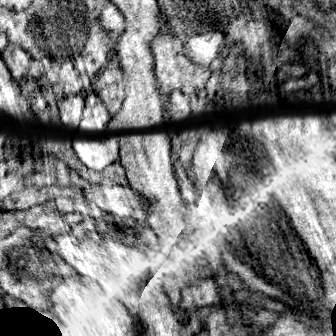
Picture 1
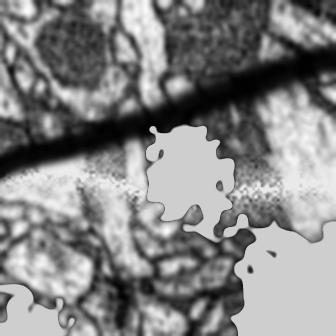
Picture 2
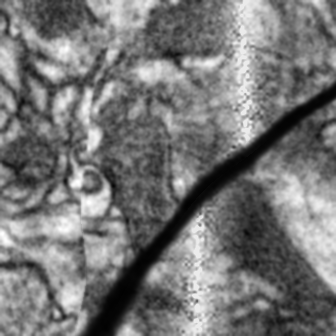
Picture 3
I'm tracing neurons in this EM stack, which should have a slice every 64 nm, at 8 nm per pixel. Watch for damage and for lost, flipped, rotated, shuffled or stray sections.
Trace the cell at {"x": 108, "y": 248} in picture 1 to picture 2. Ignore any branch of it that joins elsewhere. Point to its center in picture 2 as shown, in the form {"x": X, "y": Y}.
{"x": 52, "y": 268}

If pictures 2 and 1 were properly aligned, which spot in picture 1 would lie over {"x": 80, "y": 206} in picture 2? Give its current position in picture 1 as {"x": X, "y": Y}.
{"x": 129, "y": 205}

